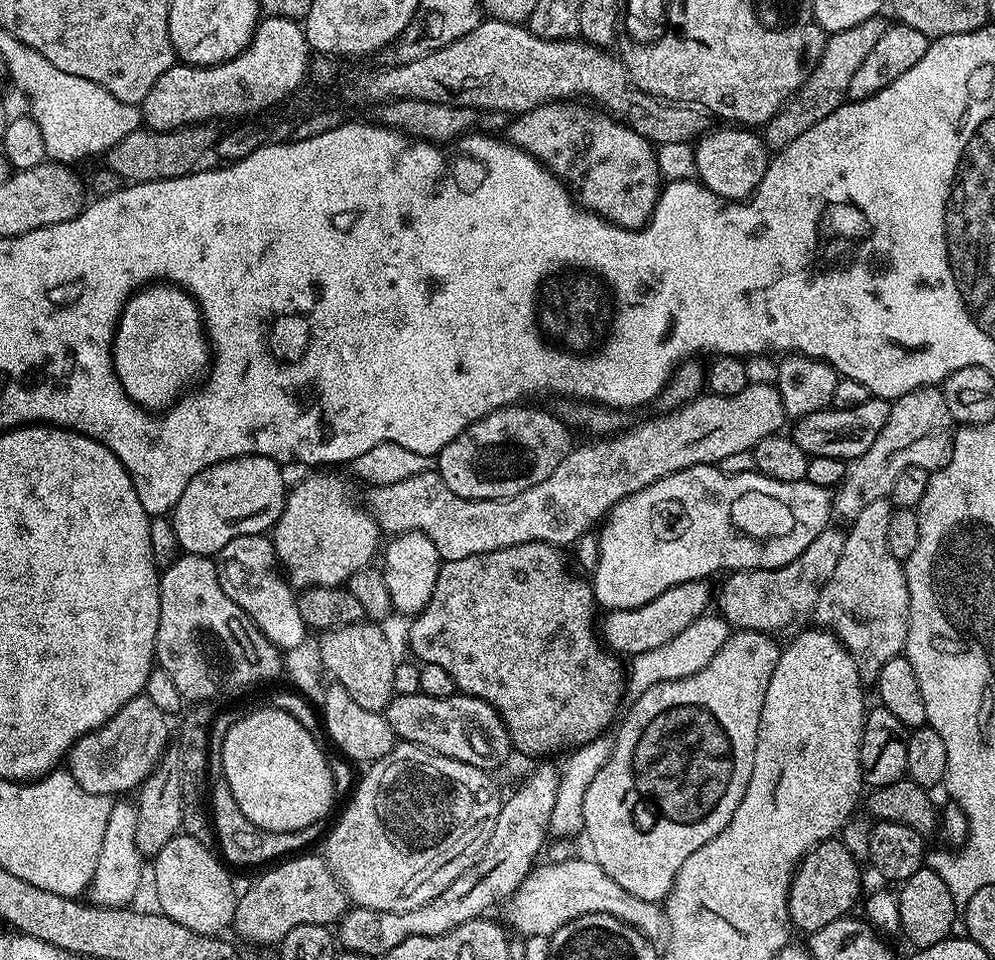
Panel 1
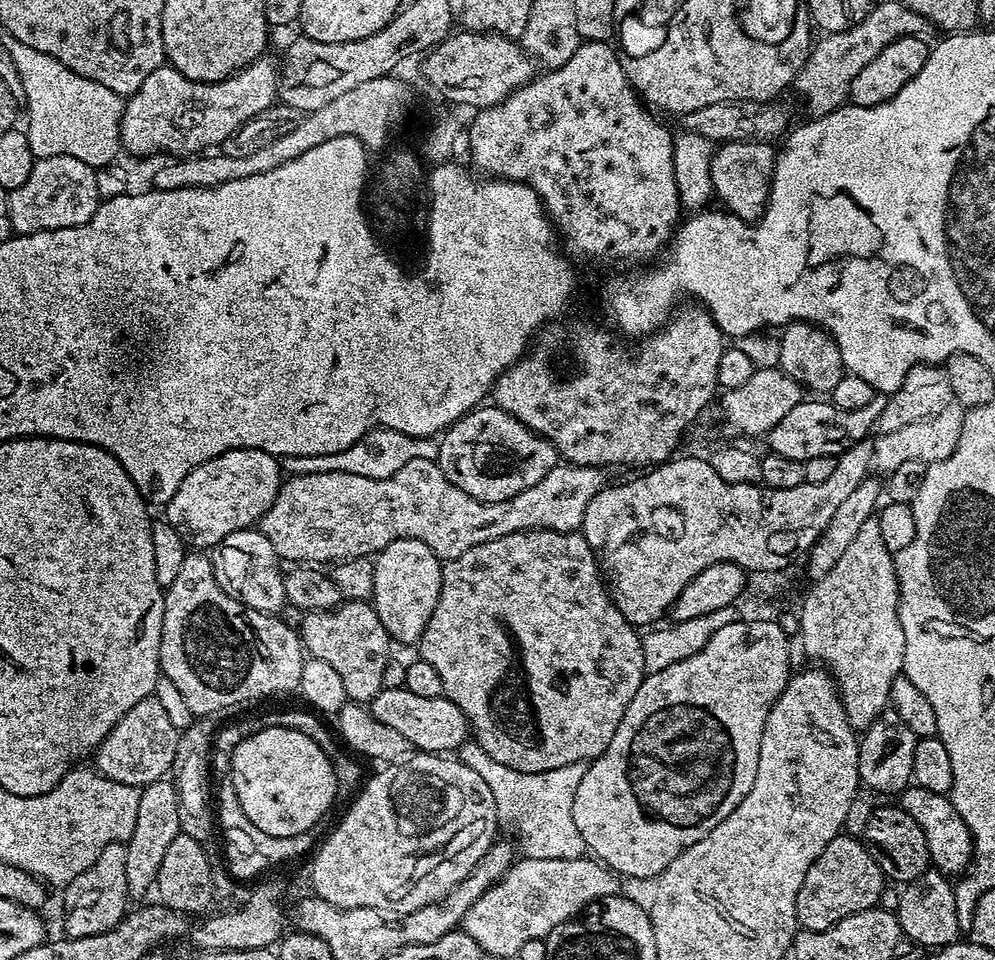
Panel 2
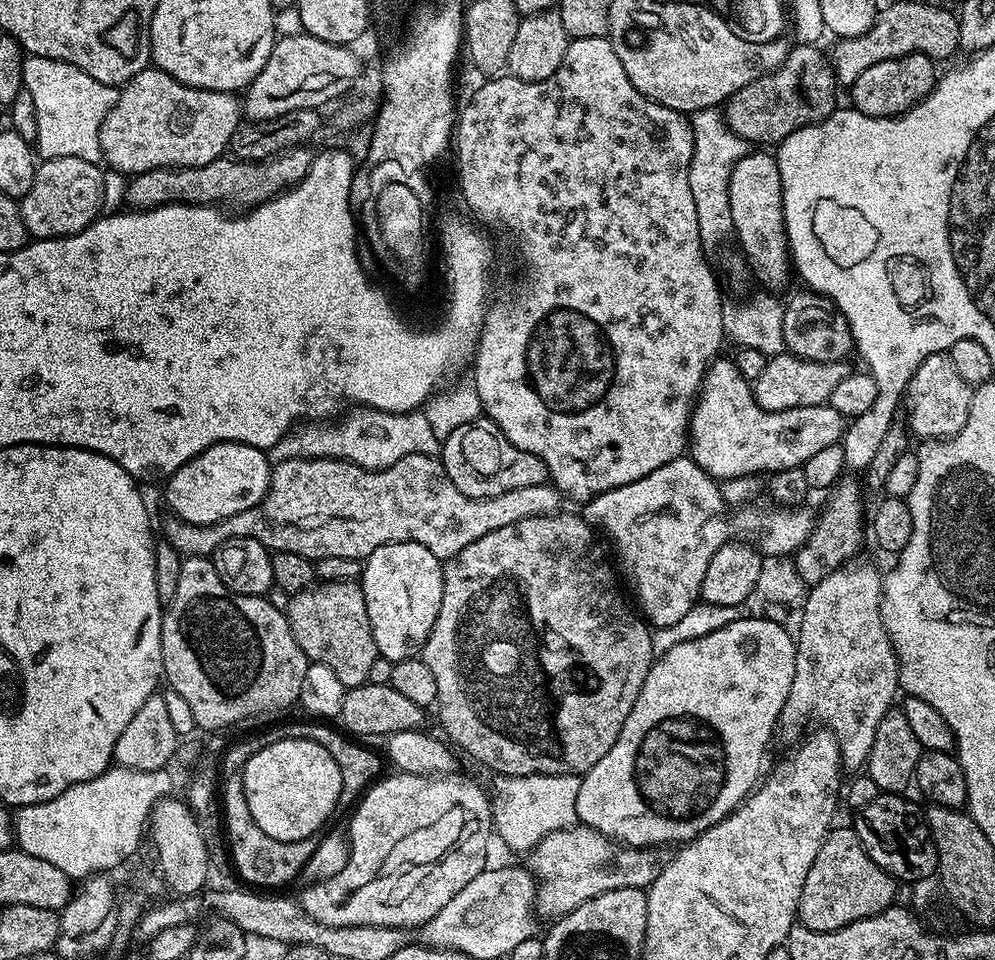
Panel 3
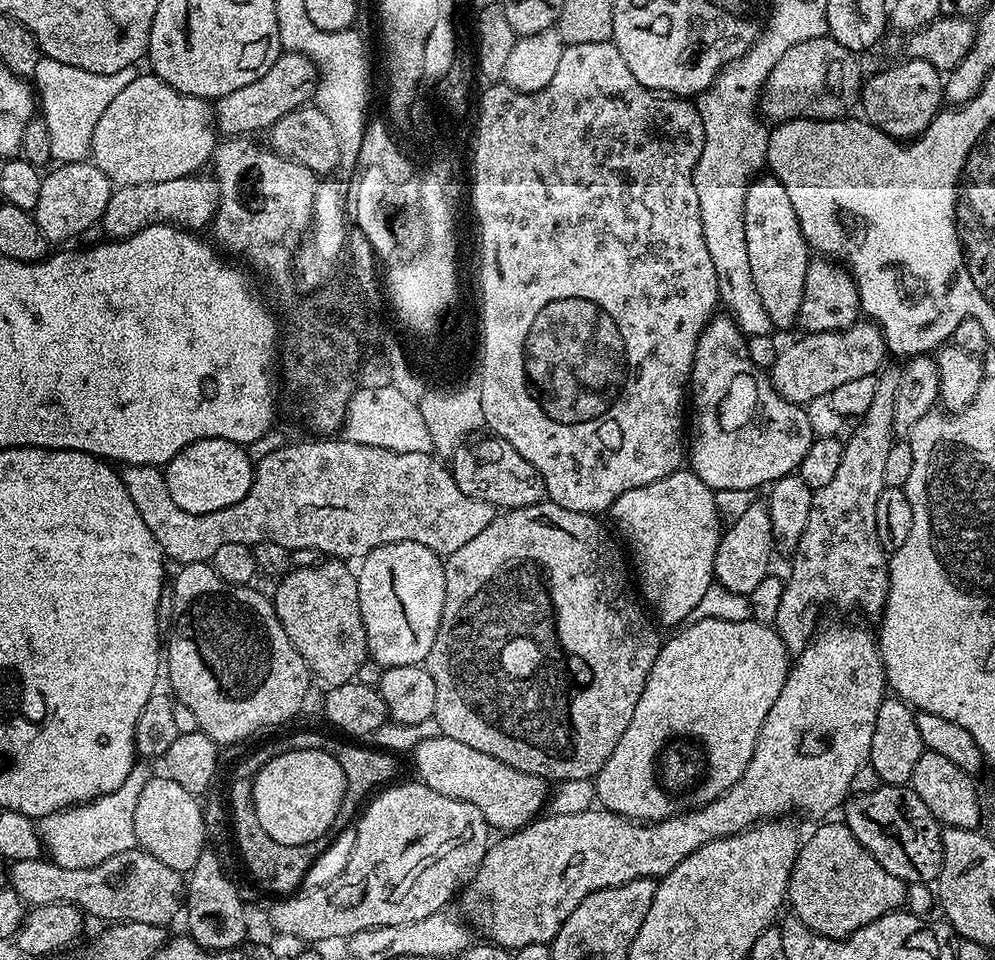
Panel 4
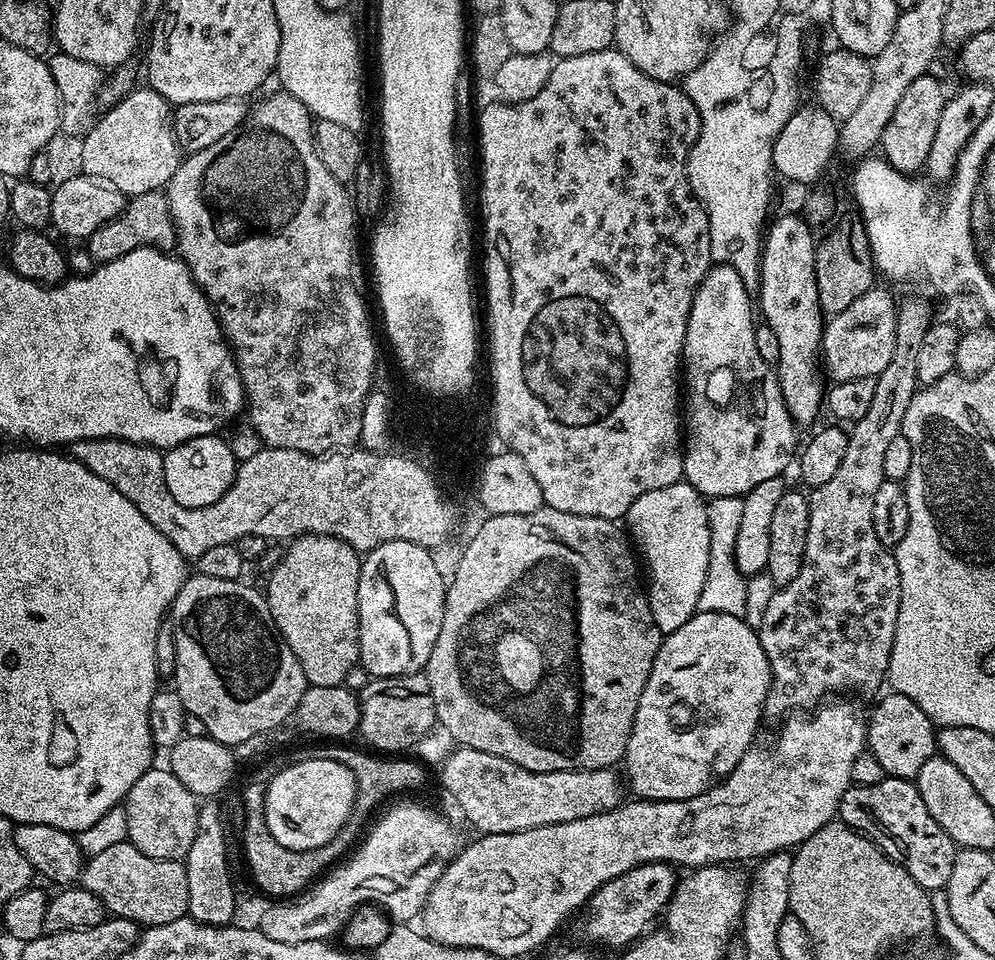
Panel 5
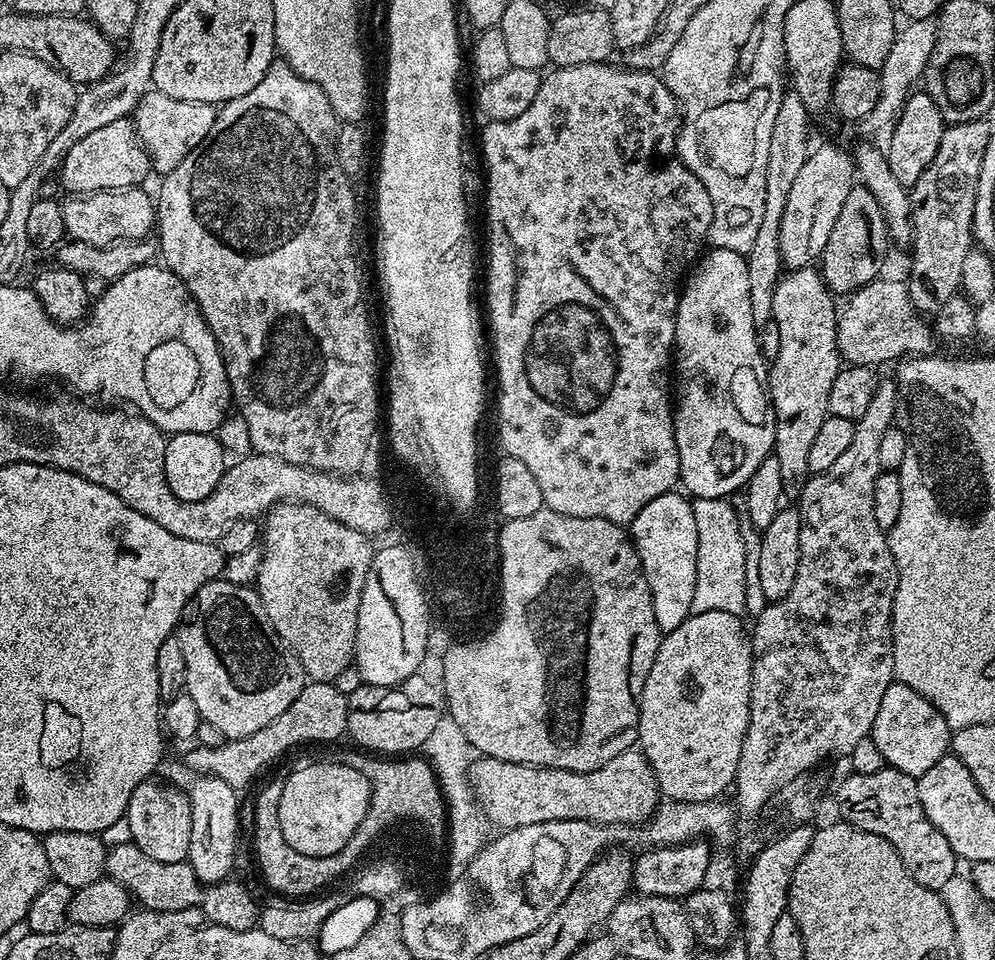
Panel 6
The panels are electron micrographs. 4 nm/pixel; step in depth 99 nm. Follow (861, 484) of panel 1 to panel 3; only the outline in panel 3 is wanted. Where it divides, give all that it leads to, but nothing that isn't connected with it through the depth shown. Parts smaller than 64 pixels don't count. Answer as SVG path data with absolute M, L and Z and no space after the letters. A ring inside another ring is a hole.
M935 352L927 356L918 366L918 370L908 383L906 408L908 404L908 424L913 437L921 436L921 441L947 440L949 436L958 434L962 426L966 426L966 418L972 405L973 385L967 384L958 370L954 370L954 362L950 362L947 352Z

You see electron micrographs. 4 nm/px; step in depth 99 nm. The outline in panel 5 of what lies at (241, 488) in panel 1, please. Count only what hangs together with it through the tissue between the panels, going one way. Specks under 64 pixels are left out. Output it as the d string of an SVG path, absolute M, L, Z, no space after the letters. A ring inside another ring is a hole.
M213 434L190 438L178 446L164 452L164 473L166 474L166 490L178 502L178 506L201 508L218 502L230 490L236 477L238 462L234 454L230 454L230 446L223 435Z

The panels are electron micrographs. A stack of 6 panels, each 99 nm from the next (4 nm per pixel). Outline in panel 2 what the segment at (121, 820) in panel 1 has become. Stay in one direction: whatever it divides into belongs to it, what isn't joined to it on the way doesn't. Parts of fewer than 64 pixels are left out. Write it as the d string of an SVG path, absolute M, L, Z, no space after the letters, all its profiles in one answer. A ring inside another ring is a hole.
M117 842L106 846L94 866L90 866L78 878L74 878L63 889L65 937L77 940L87 936L102 936L120 925L130 908L130 897L126 880L126 848Z

